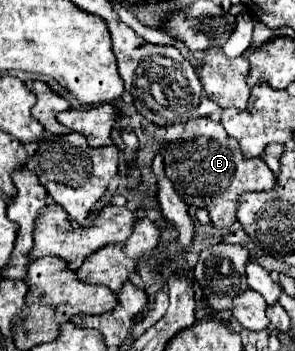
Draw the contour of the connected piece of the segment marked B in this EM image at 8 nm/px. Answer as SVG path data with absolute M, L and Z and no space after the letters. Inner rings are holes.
M195 118L185 124L179 140L165 146L165 172L175 184L183 202L193 208L205 208L217 230L229 230L237 222L239 196L245 192L267 192L277 188L277 178L265 160L245 160L239 142L225 134L221 122L211 118Z

